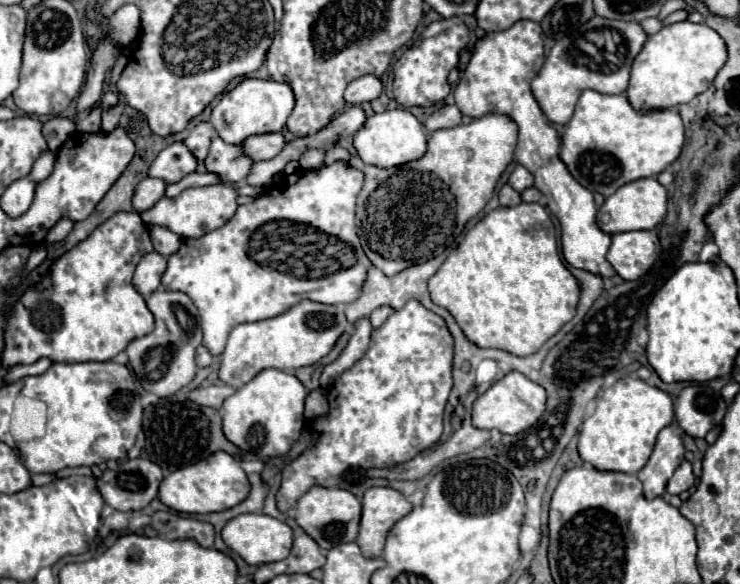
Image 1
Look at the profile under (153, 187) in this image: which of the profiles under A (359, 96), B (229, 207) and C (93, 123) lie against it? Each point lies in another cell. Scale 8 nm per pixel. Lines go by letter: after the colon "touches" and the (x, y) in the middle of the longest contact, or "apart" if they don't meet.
A: apart
B: touches (153, 204)
C: apart

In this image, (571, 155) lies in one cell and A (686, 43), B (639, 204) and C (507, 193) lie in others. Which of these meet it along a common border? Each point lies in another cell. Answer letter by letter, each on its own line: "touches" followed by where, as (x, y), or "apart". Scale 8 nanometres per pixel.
A: touches (647, 110)
B: touches (629, 182)
C: apart

